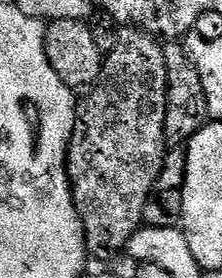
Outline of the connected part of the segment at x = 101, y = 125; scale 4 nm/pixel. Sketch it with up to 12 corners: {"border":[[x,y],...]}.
{"border":[[134,27],[78,102],[87,252],[122,254],[169,150],[164,46]]}

